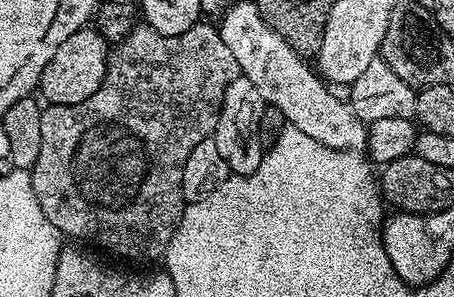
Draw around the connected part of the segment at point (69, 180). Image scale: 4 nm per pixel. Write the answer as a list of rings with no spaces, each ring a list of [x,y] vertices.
[[[200,22],[189,30],[176,36],[166,36],[149,26],[136,26],[120,44],[110,49],[107,57],[107,69],[101,86],[85,102],[66,106],[47,106],[41,114],[41,154],[37,154],[37,162],[30,168],[33,194],[37,194],[37,202],[53,222],[53,226],[64,237],[76,236],[79,240],[92,240],[100,244],[107,252],[115,256],[128,256],[131,260],[151,260],[154,256],[162,257],[167,251],[169,242],[173,238],[175,228],[183,217],[185,201],[183,198],[183,167],[185,158],[193,151],[197,142],[208,139],[214,133],[215,119],[219,117],[219,107],[225,94],[225,86],[233,82],[233,78],[240,75],[237,62],[229,51],[229,46],[221,38],[218,27],[214,23]]]

